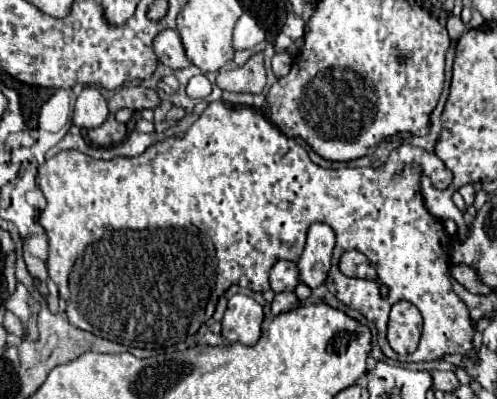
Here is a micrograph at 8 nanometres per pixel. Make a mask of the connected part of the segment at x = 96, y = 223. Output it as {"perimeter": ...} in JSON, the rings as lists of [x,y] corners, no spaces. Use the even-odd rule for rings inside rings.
{"perimeter":[[[216,100],[208,104],[182,138],[154,144],[136,158],[104,162],[76,150],[64,150],[46,160],[36,176],[48,200],[38,222],[50,242],[46,264],[70,264],[68,320],[80,330],[124,346],[158,350],[184,342],[214,314],[218,298],[232,284],[252,292],[270,290],[270,268],[278,260],[296,262],[304,250],[310,224],[326,222],[336,232],[328,290],[376,324],[378,342],[386,358],[402,360],[386,340],[388,312],[402,298],[412,302],[424,318],[422,338],[416,352],[410,354],[410,362],[440,360],[446,354],[474,356],[470,312],[454,292],[448,276],[452,238],[446,234],[442,220],[426,210],[420,194],[422,176],[428,176],[440,189],[440,172],[444,172],[444,184],[450,184],[450,170],[442,160],[434,152],[412,144],[398,146],[380,168],[322,168],[308,158],[308,152],[292,136],[280,132],[258,110],[246,106],[228,108],[222,100]],[[346,250],[366,254],[378,270],[378,282],[344,276],[338,270],[338,260]],[[378,284],[388,286],[386,298],[380,294]]]}

